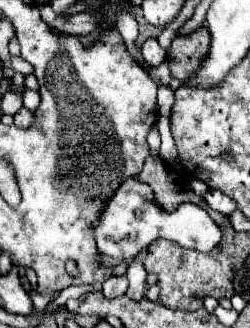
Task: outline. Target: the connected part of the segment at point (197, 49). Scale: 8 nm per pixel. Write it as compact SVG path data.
M199 27L191 35L185 37L175 37L169 49L169 67L171 75L179 81L187 81L199 67L201 61L209 53L209 29Z

